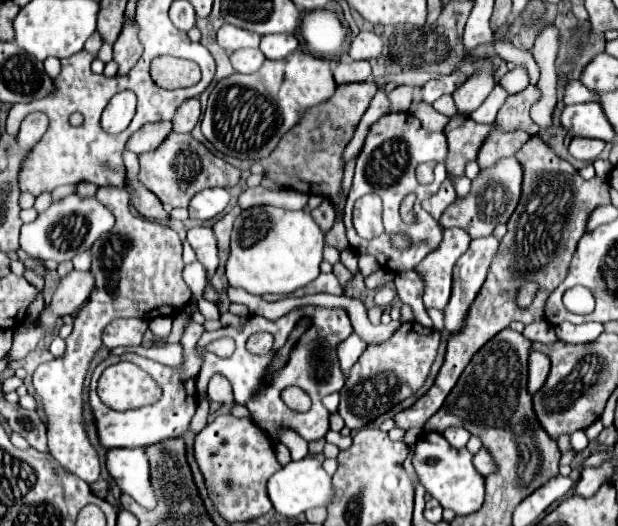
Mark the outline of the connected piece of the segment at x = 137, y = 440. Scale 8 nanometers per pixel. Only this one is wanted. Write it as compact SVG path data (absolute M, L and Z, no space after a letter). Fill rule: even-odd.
M188 319L186 327L184 327L184 335L182 335L182 349L184 349L184 363L180 367L168 367L162 363L156 363L152 359L140 357L140 355L109 355L92 373L92 383L90 383L90 405L92 405L92 413L94 413L94 423L96 423L96 431L98 431L98 439L100 445L104 449L114 449L114 447L148 447L152 443L160 443L164 439L170 437L180 437L188 431L190 419L196 411L196 375L200 369L200 357L196 353L196 343L200 339L200 335L204 333L204 327L200 323L196 323L194 319ZM119 359L119 360L118 360ZM118 361L132 361L136 363L140 369L144 369L152 379L158 381L158 385L162 387L164 395L156 405L150 407L142 407L138 411L126 411L126 413L118 413L112 411L108 407L104 407L104 403L100 403L98 395L96 395L96 381L102 375L103 371ZM182 379L182 385L180 385Z

